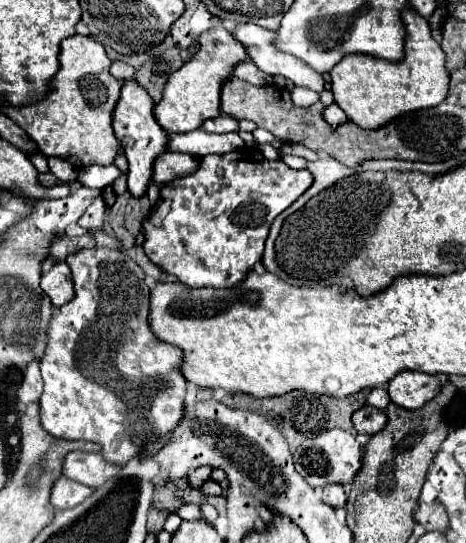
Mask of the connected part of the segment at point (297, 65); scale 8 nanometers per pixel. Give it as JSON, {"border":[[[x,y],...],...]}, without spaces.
{"border":[[[242,23],[236,27],[234,37],[248,47],[248,53],[260,71],[268,75],[282,75],[294,85],[304,85],[316,93],[324,91],[324,79],[320,73],[308,67],[308,63],[272,47],[274,31],[254,23]]]}

